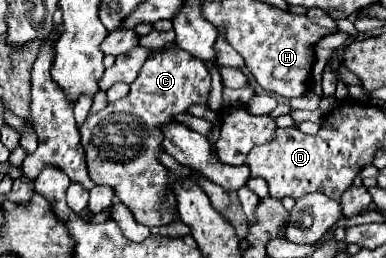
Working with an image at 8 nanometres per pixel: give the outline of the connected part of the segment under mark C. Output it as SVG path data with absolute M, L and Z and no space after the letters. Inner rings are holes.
M171 46L163 52L155 52L143 64L137 80L131 84L127 98L111 102L105 110L89 114L81 126L81 146L85 148L87 172L95 184L111 186L115 196L133 212L139 224L149 228L173 222L177 216L177 200L171 190L169 172L159 164L157 154L163 140L161 126L173 122L177 114L187 112L191 104L207 106L207 94L211 88L211 76L207 66L189 52ZM165 206L165 212L159 208Z

